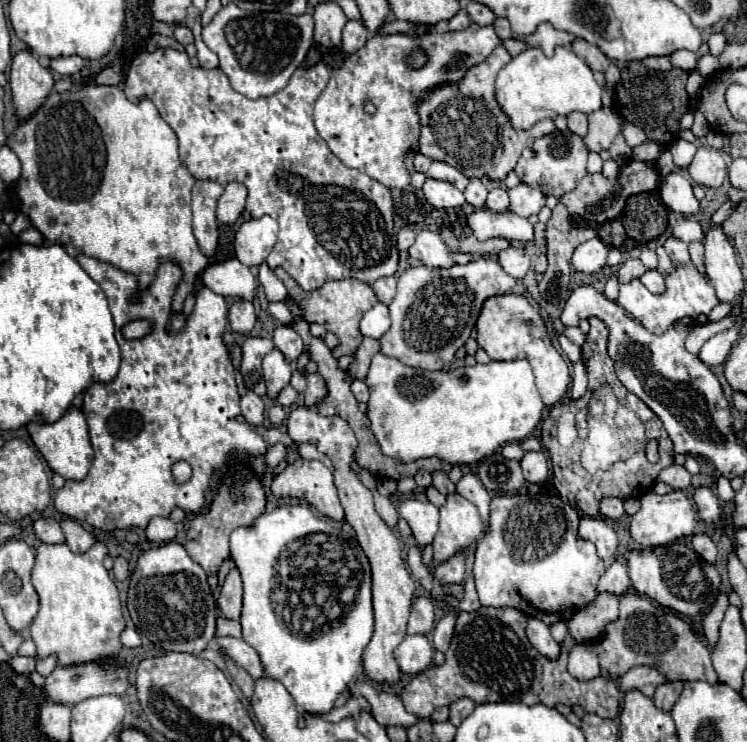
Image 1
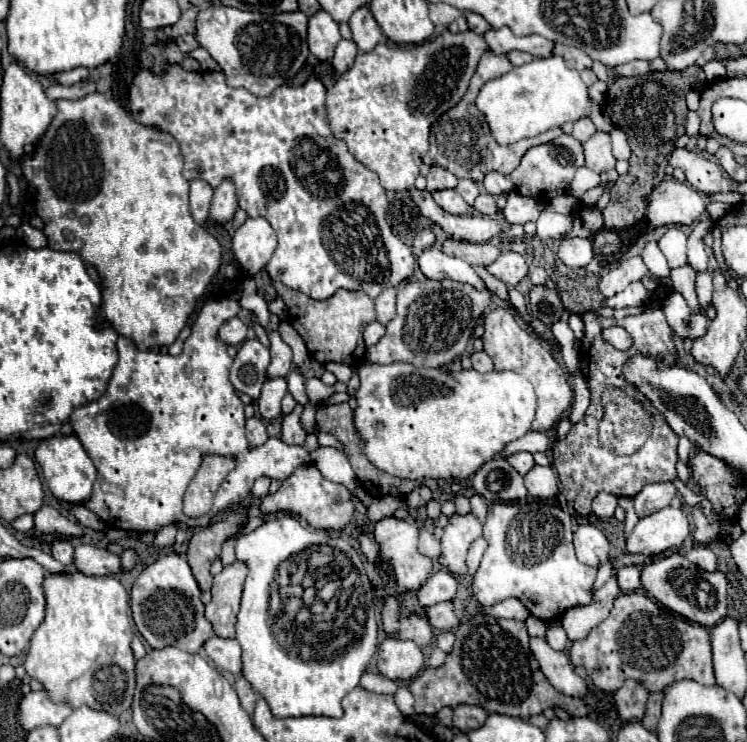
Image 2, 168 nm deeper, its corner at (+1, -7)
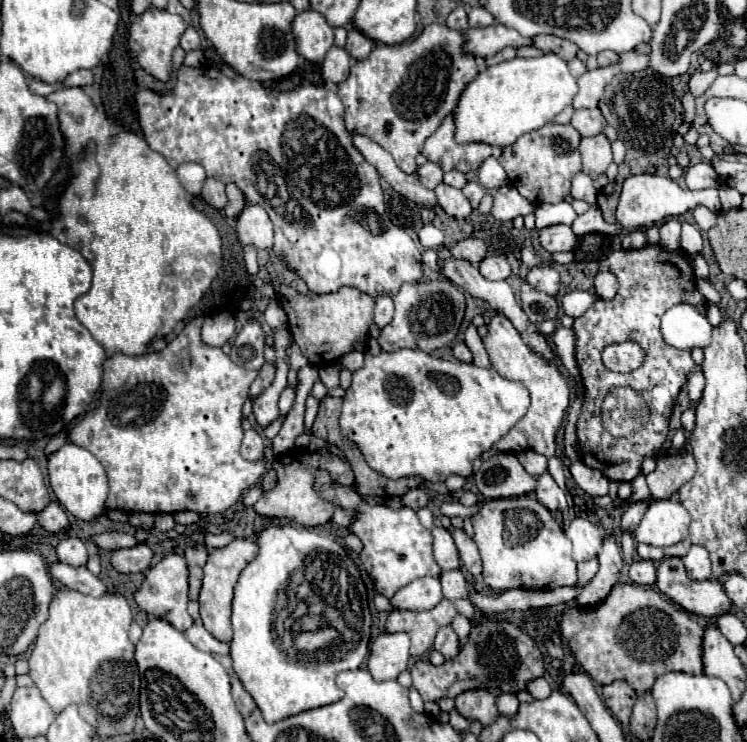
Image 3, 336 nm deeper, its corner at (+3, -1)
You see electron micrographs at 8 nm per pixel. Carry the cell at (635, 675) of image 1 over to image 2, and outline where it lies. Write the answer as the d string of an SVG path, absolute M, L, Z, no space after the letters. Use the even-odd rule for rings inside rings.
M627 680L617 692L615 692L615 706L617 714L623 720L631 718L643 718L645 704L647 704L647 690L637 680Z

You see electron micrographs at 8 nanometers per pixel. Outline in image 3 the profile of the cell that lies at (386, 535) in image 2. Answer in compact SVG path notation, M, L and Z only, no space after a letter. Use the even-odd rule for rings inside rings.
M325 470L315 472L315 488L319 488L321 498L333 502L335 506L341 506L353 516L349 532L353 532L363 542L359 560L367 570L369 578L375 582L375 590L379 594L391 598L399 588L407 586L417 578L441 576L441 568L433 558L433 534L421 526L415 510L405 506L399 510L391 510L383 504L369 504L351 486L341 486L333 482L329 472Z

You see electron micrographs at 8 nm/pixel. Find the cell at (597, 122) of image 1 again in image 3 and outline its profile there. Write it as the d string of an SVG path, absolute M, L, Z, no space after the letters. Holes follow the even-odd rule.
M597 134L591 138L581 140L581 156L583 156L583 172L591 178L605 174L607 166L611 164L611 144L605 134Z

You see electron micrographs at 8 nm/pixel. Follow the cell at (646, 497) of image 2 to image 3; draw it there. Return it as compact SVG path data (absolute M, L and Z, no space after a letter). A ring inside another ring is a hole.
M633 502L625 506L625 514L621 518L621 532L633 532L639 526L645 510L647 510L645 502Z

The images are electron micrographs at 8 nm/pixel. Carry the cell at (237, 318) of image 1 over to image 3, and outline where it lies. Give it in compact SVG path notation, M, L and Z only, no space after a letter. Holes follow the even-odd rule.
M229 312L207 316L201 328L201 340L207 346L221 348L235 334L235 318Z

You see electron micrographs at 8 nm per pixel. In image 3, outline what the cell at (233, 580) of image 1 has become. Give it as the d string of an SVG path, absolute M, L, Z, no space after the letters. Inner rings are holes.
M235 538L231 544L223 548L215 548L209 552L209 560L203 568L203 586L199 594L199 604L201 604L201 620L205 630L213 634L221 642L231 642L231 598L233 598L233 586L241 574L241 570L257 556L257 544L249 538Z

